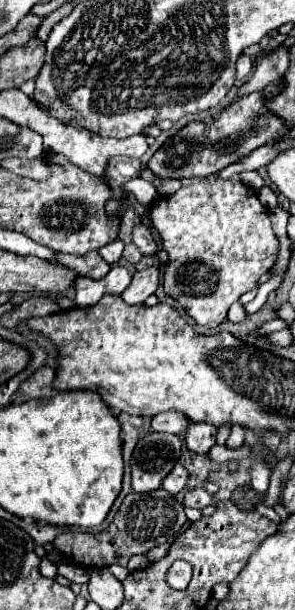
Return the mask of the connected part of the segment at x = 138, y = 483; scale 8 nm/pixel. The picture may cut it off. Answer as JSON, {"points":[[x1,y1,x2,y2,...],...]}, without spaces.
{"points":[[146,433,132,453,132,489,136,493,148,493,160,487,162,479,172,471,174,461,180,459,180,437,174,433]]}

